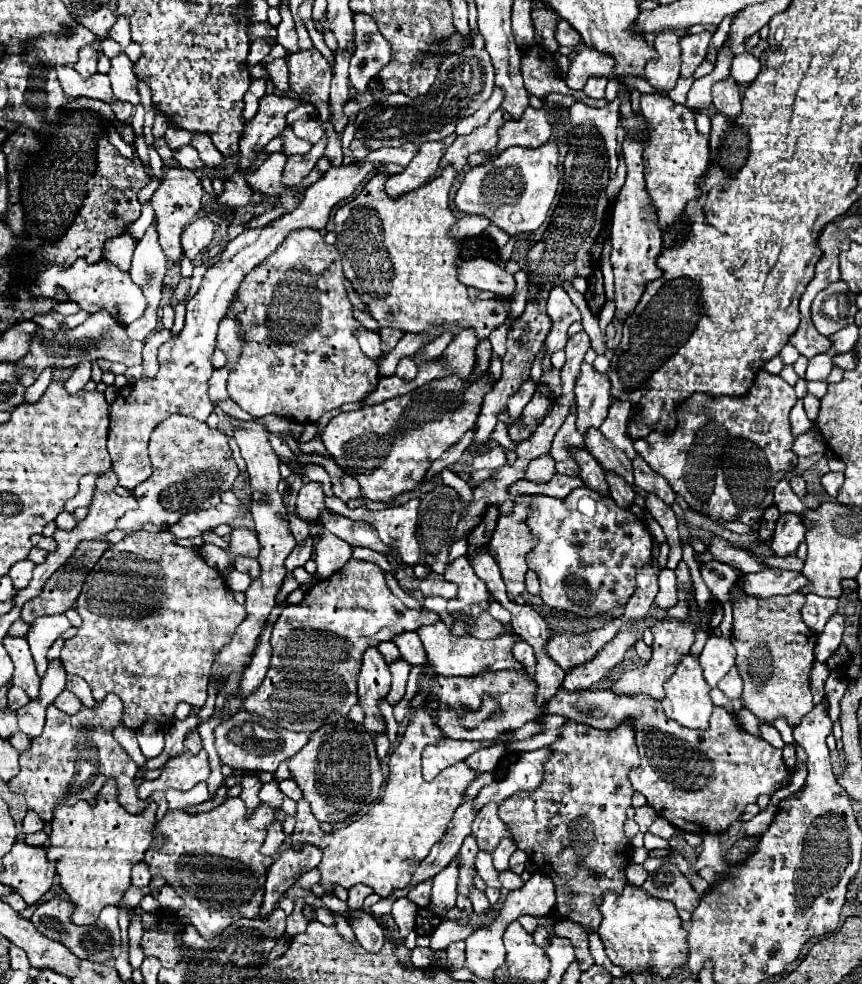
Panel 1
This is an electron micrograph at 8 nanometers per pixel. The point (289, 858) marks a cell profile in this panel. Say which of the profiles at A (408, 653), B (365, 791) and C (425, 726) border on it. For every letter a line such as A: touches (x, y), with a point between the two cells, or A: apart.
A: apart
B: apart
C: touches (311, 844)

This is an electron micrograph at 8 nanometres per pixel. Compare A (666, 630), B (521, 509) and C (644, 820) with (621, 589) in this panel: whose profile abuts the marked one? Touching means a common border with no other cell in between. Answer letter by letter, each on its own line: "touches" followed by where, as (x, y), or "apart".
A: apart
B: touches (529, 533)
C: apart

